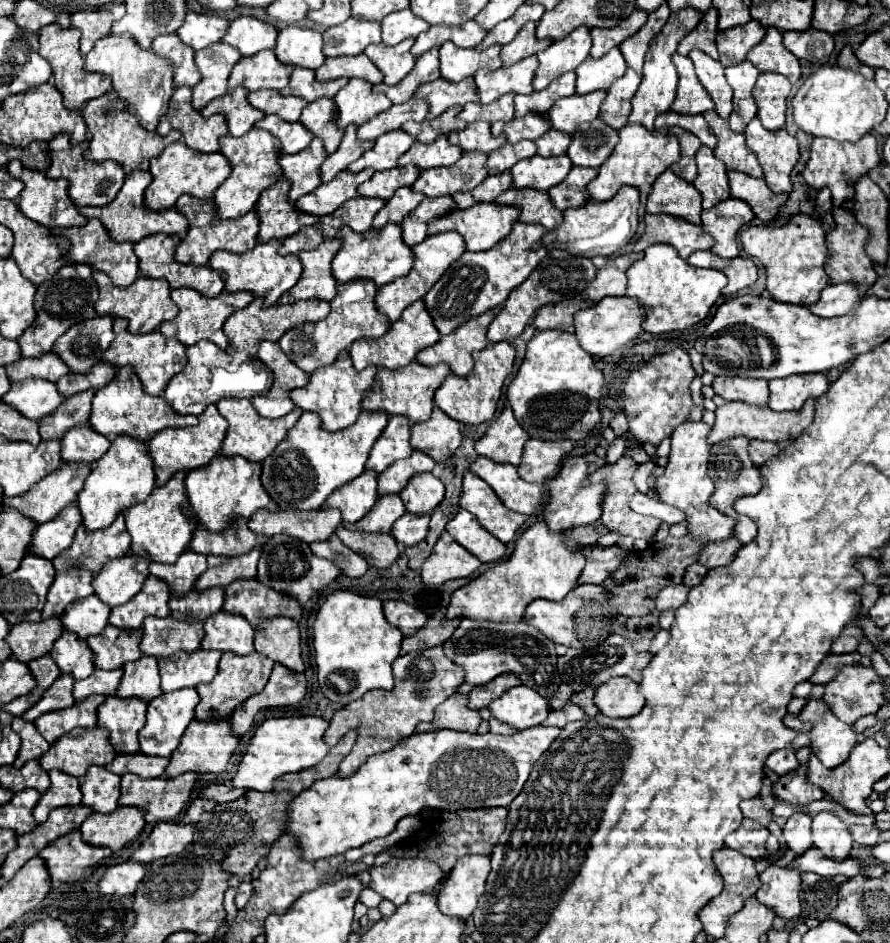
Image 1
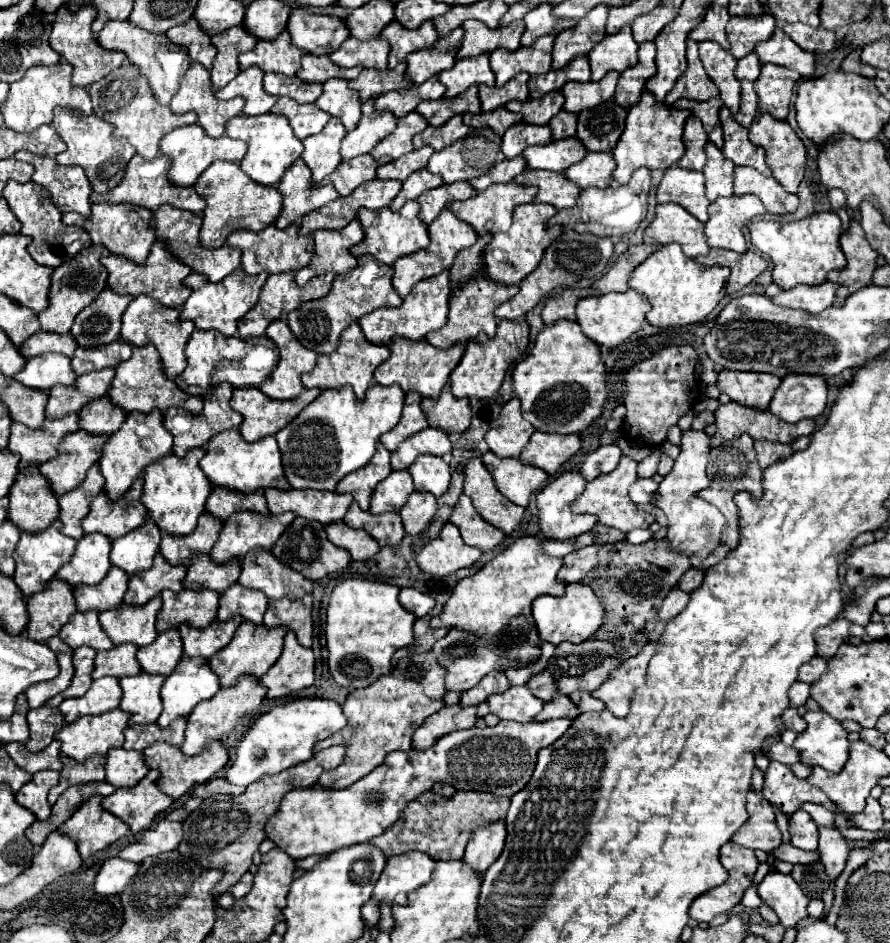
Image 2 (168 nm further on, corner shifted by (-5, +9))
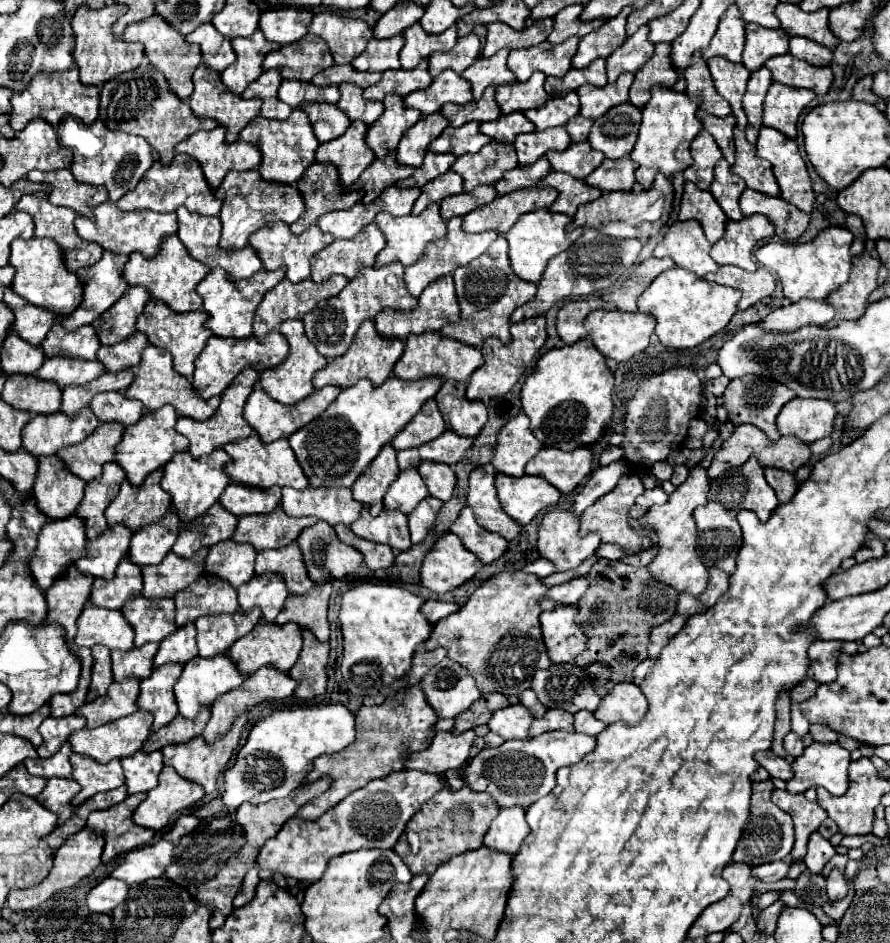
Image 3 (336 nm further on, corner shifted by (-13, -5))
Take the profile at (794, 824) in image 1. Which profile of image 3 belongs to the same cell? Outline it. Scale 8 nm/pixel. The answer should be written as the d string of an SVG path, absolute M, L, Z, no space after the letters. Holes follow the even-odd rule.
M814 832L808 840L808 852L804 856L804 864L812 874L820 874L824 864L836 854L830 840L826 840L820 832Z

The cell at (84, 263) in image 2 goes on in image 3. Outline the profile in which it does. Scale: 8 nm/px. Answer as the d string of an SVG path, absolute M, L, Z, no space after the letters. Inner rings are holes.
M104 252L104 256L102 256L100 262L96 262L94 266L80 268L80 270L76 272L76 276L80 278L82 288L84 288L82 304L80 304L70 316L64 316L64 318L62 318L62 326L64 326L64 328L68 328L68 330L78 330L80 326L92 324L94 320L98 320L98 318L126 292L128 284L122 280L122 268L124 268L126 262L128 262L128 256L124 256L124 254Z

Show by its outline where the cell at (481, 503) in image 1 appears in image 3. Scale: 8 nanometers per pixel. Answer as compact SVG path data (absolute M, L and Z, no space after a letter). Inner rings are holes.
M484 464L470 474L470 492L468 492L468 506L474 510L476 522L490 532L500 534L506 540L514 540L522 526L512 520L500 506L498 494L494 488L496 470L490 464Z

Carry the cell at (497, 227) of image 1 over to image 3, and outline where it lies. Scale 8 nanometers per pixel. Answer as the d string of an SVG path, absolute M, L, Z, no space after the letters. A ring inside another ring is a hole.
M524 188L516 190L506 196L498 196L486 206L480 206L464 216L462 228L466 232L498 232L506 234L514 222L528 212L550 208L550 204L556 200L556 190L552 188Z

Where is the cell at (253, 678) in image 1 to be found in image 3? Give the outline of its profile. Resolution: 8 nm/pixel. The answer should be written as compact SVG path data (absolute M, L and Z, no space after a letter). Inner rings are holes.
M262 618L250 634L240 638L240 642L232 644L232 648L228 650L228 656L244 676L260 670L262 666L272 666L274 670L288 672L294 666L294 662L298 660L298 654L300 654L300 648L302 648L302 636L300 634L302 634L302 630L294 622L278 626L278 624L266 622Z

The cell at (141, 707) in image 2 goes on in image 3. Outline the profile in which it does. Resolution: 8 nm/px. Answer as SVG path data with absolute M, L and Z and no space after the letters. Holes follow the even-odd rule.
M166 664L156 668L150 678L140 682L140 696L138 696L138 710L146 710L154 716L152 732L164 728L172 722L178 714L176 700L174 700L174 684L182 674L182 664Z

